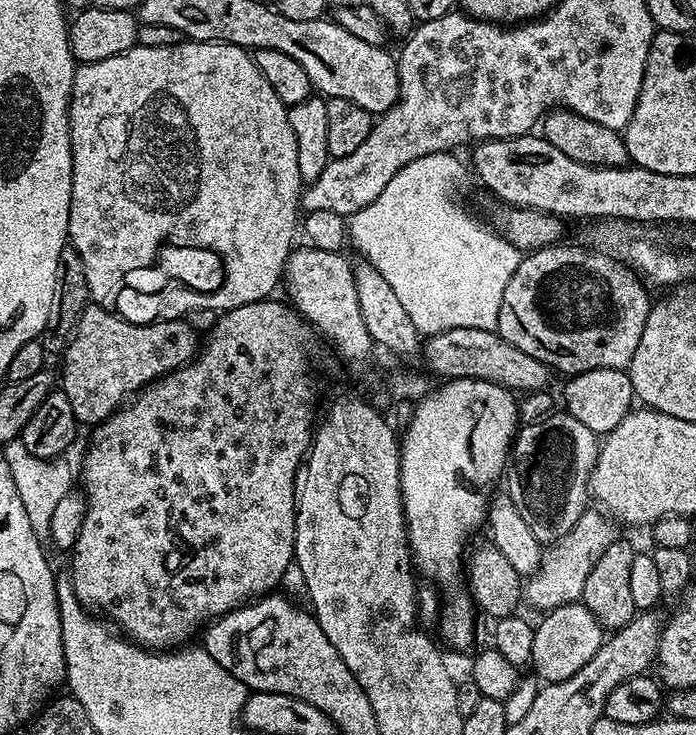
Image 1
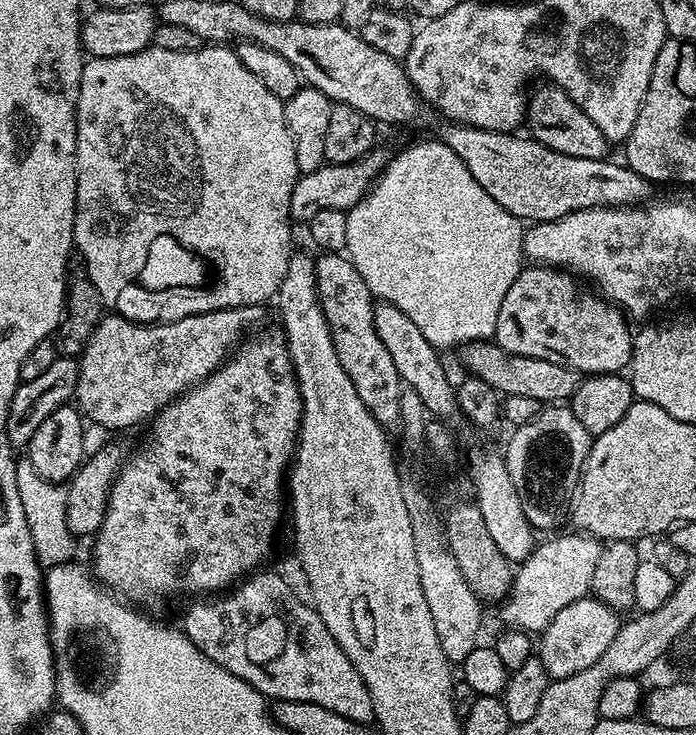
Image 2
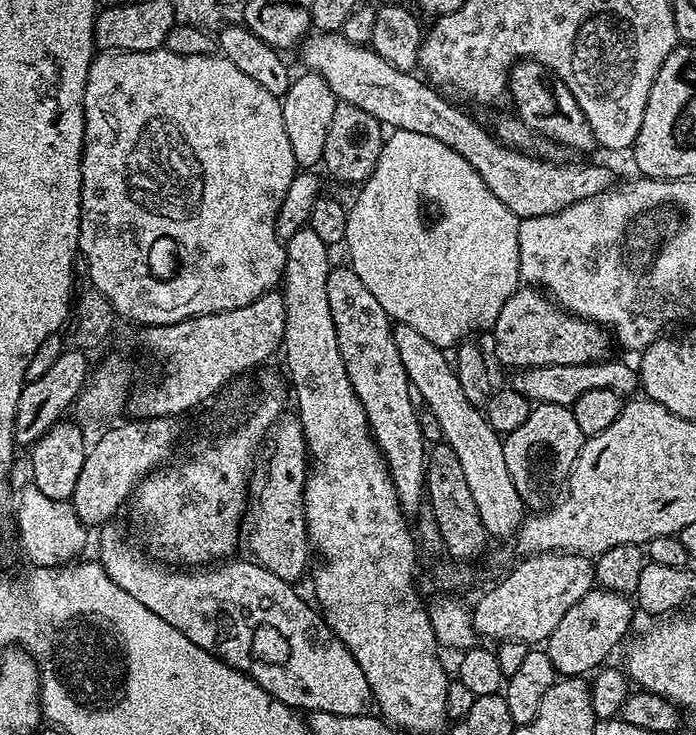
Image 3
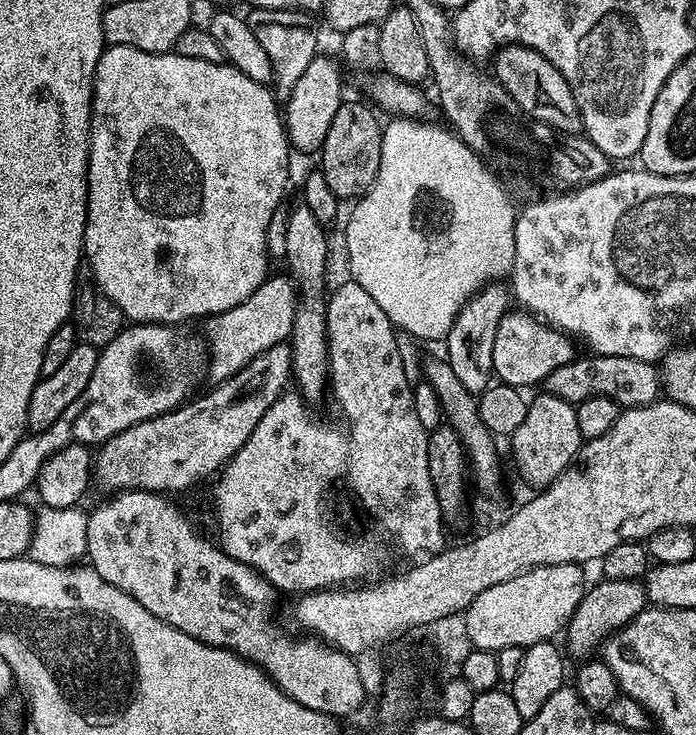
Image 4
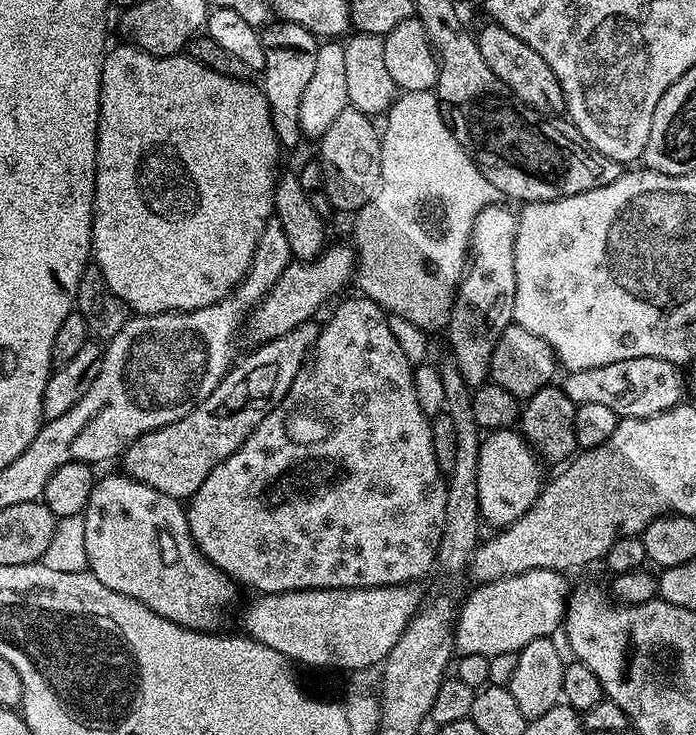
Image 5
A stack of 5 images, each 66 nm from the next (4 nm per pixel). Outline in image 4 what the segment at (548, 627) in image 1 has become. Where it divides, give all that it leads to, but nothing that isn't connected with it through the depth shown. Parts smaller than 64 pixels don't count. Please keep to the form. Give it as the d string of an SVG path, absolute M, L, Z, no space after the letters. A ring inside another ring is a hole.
M600 578L596 585L585 591L584 597L578 602L574 614L568 620L566 637L568 636L567 651L579 658L588 658L592 652L601 647L609 636L620 628L626 627L639 612L649 607L648 595L640 580L610 580Z

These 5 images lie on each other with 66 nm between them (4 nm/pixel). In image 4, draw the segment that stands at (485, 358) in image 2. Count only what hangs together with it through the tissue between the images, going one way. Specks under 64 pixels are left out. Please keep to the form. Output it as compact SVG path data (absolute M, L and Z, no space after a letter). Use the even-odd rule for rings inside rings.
M580 354L566 362L566 366L558 366L554 374L544 379L542 388L547 395L562 398L573 406L586 402L586 398L610 398L621 409L641 408L656 403L661 395L661 369L655 363L638 358Z

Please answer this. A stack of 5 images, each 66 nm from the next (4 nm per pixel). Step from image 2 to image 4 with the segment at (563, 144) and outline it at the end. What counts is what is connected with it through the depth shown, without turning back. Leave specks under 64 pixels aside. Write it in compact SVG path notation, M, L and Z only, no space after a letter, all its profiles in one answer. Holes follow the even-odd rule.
M505 44L496 49L494 61L496 81L505 88L522 106L522 110L538 122L550 126L561 134L580 134L585 131L586 123L578 110L578 102L562 74L538 50L527 48L521 44Z

